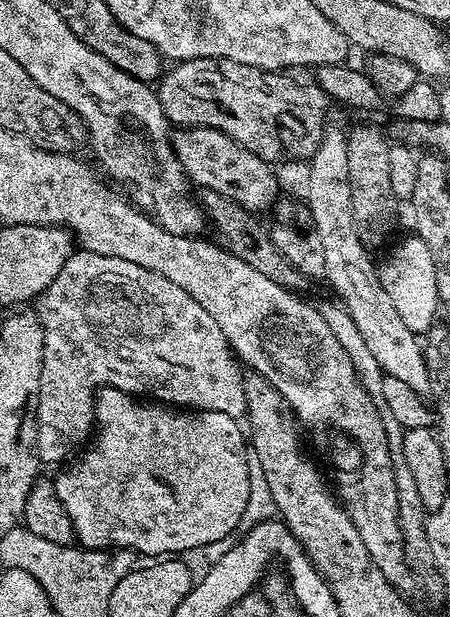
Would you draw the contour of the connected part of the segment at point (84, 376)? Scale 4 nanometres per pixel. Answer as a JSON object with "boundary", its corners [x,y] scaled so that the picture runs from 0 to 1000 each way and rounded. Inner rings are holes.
{"boundary":[[[171,405],[140,438],[122,444],[122,457],[91,475],[87,491],[96,590],[82,647],[82,736],[93,754],[160,741],[200,712],[211,694],[211,643],[227,626],[291,635],[307,645],[338,645],[402,665],[493,668],[529,677],[547,673],[540,596],[496,535],[487,535],[487,522],[416,470],[349,441],[273,418]],[[136,548],[162,548],[162,574],[127,574]]]}

